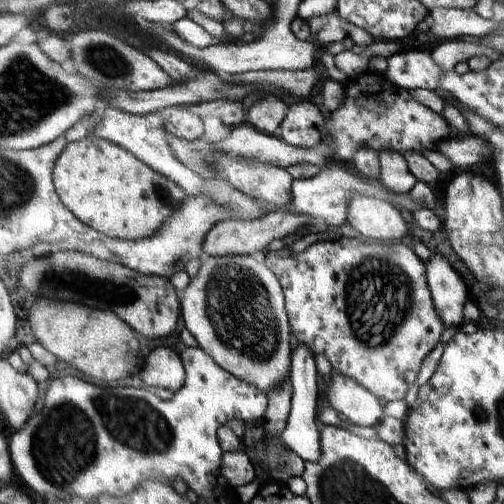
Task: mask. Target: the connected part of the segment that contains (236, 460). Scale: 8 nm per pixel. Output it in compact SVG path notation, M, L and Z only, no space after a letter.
M243 450L224 453L219 470L226 482L234 488L247 485L256 476L254 465Z

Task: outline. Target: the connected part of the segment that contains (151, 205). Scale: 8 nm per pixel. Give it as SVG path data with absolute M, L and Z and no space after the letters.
M96 135L68 142L56 159L52 176L62 204L80 222L125 241L154 236L186 196L172 179L139 161L125 148Z

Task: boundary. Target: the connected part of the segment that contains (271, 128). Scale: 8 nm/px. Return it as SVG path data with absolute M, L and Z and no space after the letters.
M268 93L264 98L252 104L248 110L247 120L256 130L277 136L287 109L280 96Z

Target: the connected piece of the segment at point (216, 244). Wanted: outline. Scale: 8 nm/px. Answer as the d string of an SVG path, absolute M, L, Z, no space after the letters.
M276 211L262 215L261 219L241 221L240 219L228 219L215 224L204 237L203 252L211 257L227 256L262 256L268 251L272 240L281 239L299 230L307 224L302 215L295 215L284 211Z

